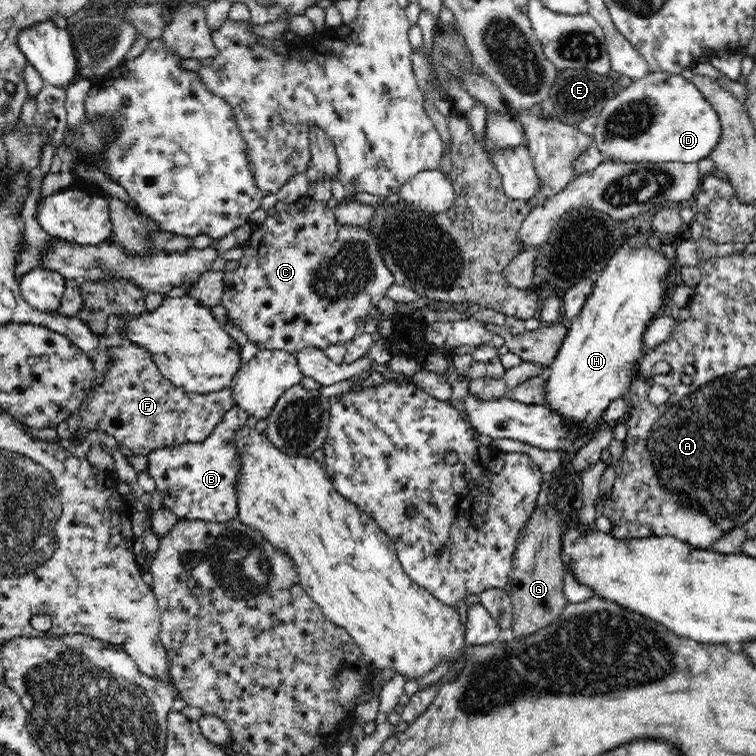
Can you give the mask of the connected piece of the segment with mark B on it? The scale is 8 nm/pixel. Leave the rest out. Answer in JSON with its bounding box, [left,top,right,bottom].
[147,406,248,523]

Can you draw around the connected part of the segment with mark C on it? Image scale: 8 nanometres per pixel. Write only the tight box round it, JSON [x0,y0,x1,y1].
[221,196,395,353]

